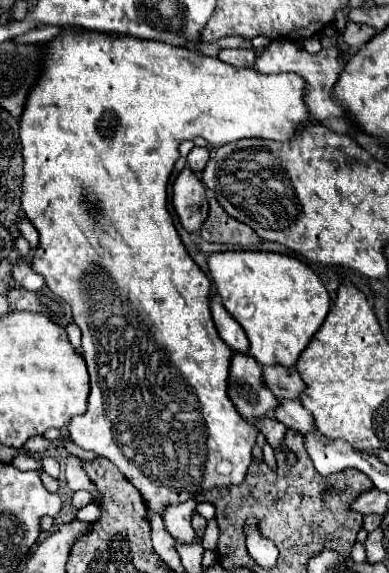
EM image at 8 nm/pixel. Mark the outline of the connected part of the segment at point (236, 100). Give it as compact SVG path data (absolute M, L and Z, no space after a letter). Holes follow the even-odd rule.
M64 29L54 41L46 45L46 69L40 77L34 91L30 91L28 103L20 121L20 143L24 157L24 181L22 181L22 209L32 225L38 229L40 243L32 255L32 269L46 279L46 285L72 307L74 323L82 331L82 357L86 361L90 373L90 397L88 409L84 415L78 415L70 421L70 439L86 449L94 451L100 457L110 459L120 473L140 491L146 505L152 511L160 513L162 507L170 503L182 503L192 499L194 495L220 487L220 485L238 485L244 481L246 469L252 461L252 447L256 445L258 429L246 423L240 413L234 409L228 399L228 369L230 369L230 347L220 339L212 315L210 315L210 281L200 271L200 267L186 253L178 231L174 229L172 217L166 209L166 185L172 173L176 159L180 157L178 145L186 139L204 137L208 145L220 147L224 143L232 143L246 137L262 137L272 141L290 141L300 131L300 127L310 123L310 113L304 103L306 85L304 79L296 73L276 73L264 75L256 69L236 69L228 63L222 63L216 57L208 57L196 51L188 51L184 47L174 47L158 41L142 41L134 37L116 37L98 31L78 33L74 29ZM220 461L230 461L230 475L220 475L216 465Z

